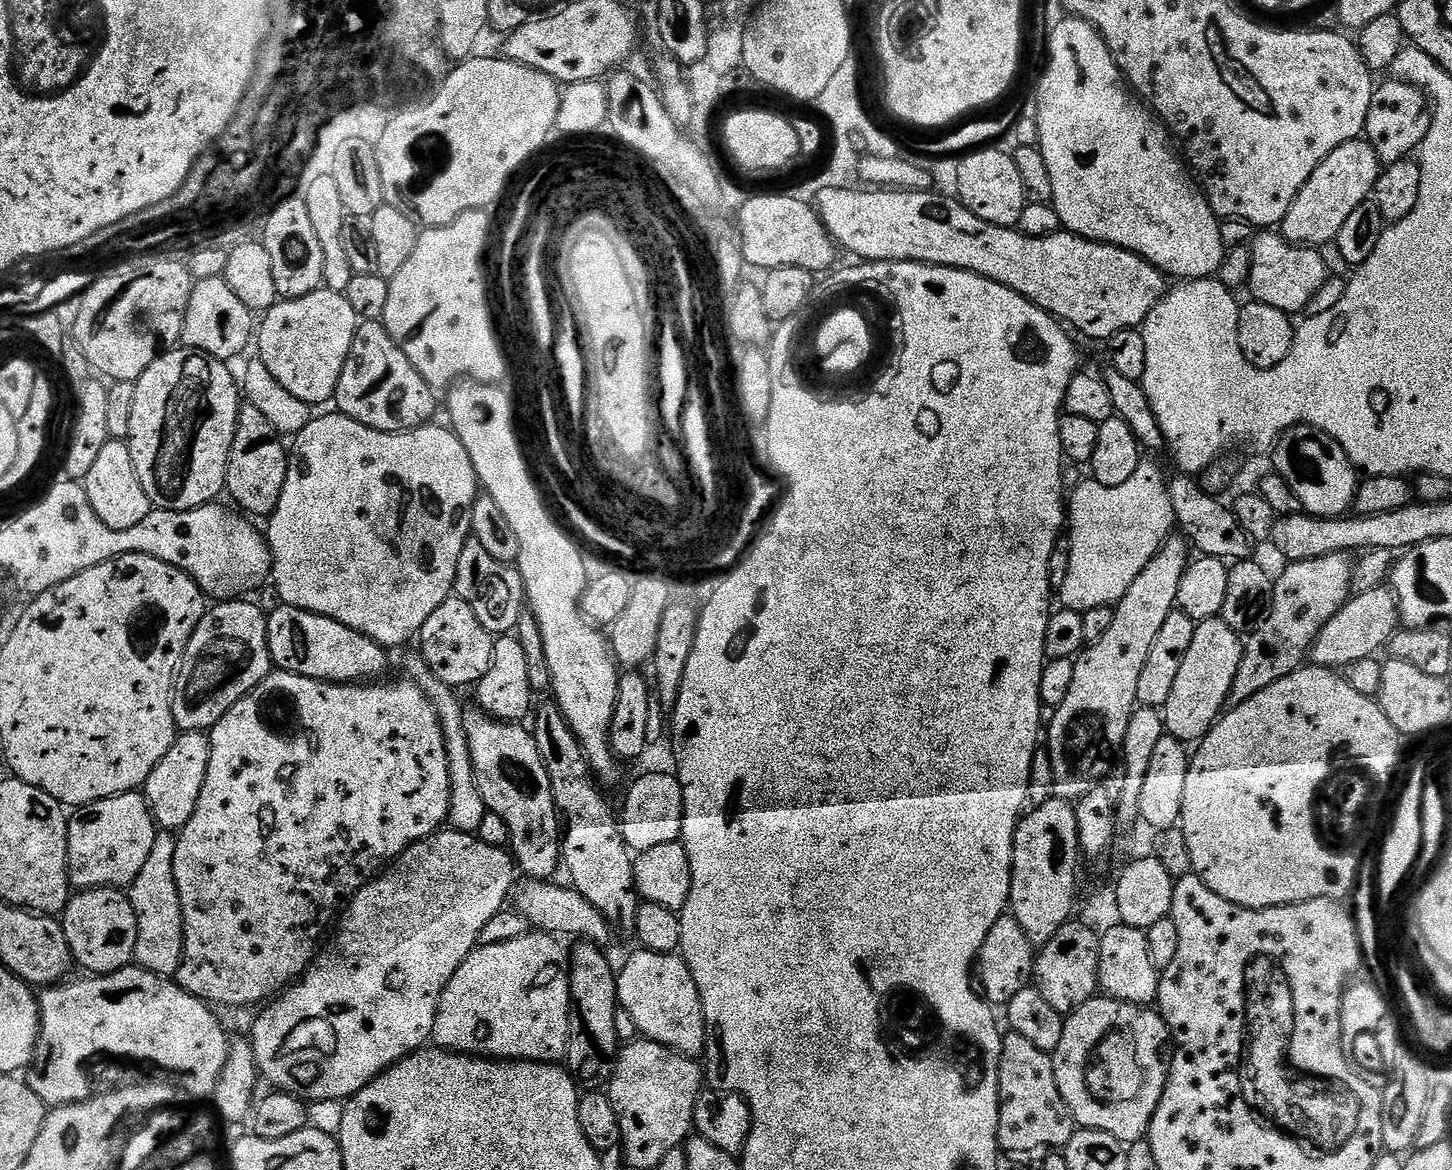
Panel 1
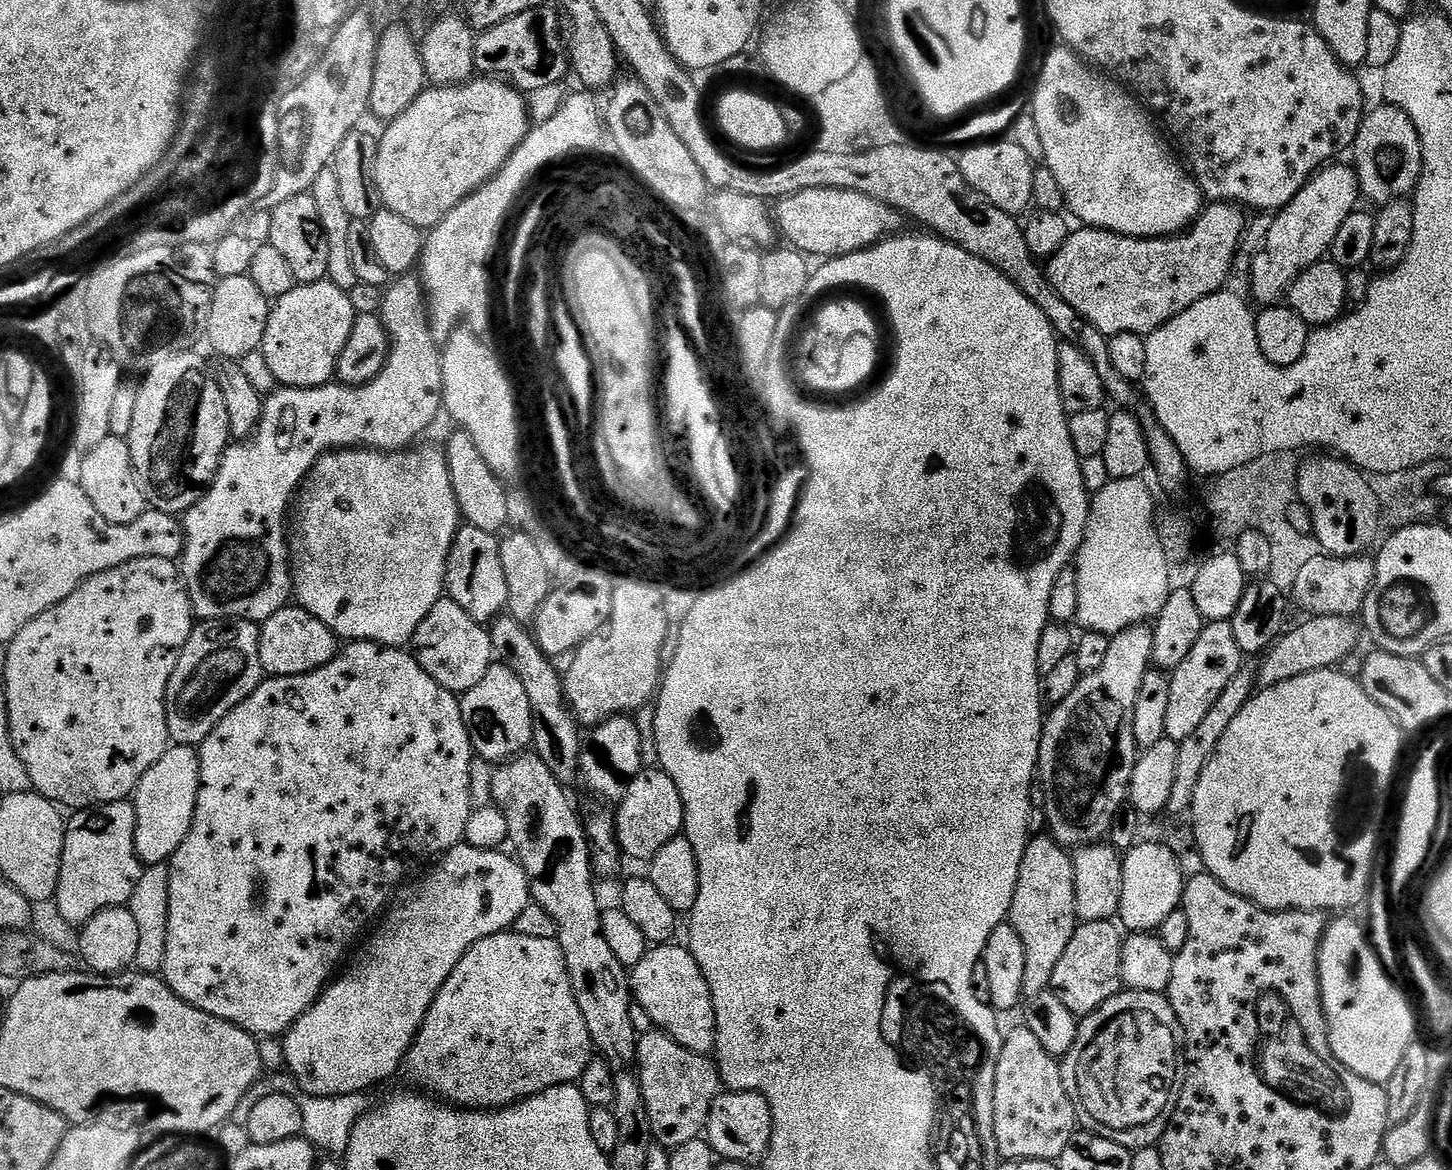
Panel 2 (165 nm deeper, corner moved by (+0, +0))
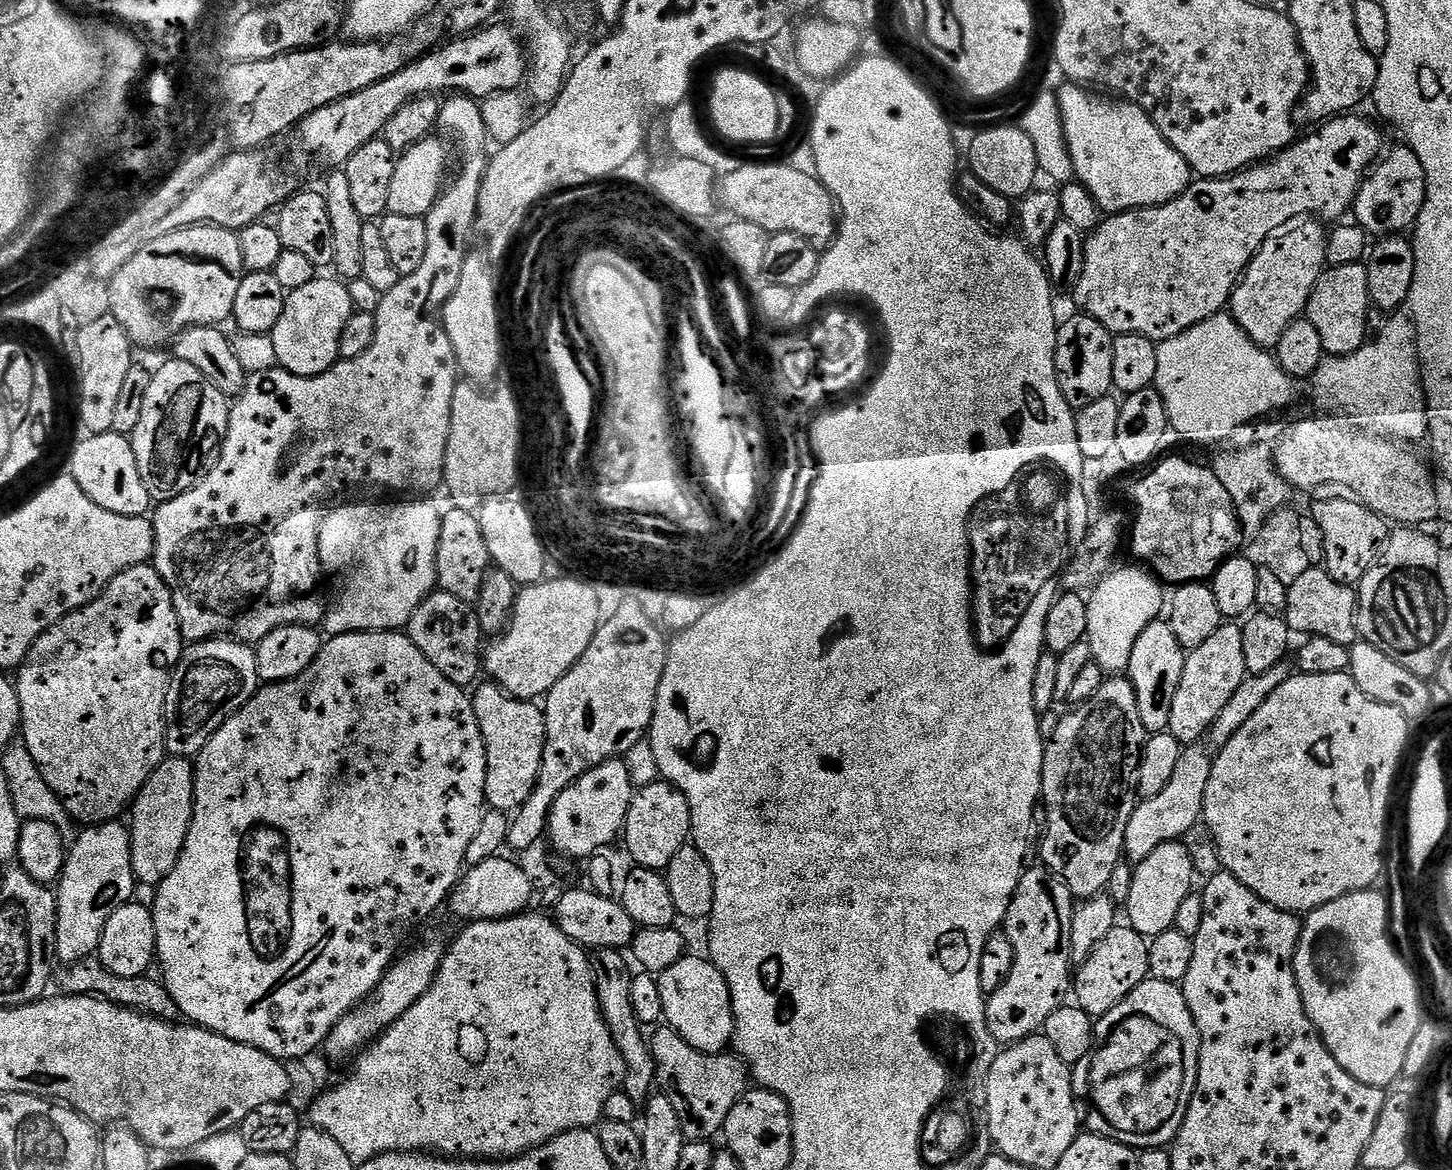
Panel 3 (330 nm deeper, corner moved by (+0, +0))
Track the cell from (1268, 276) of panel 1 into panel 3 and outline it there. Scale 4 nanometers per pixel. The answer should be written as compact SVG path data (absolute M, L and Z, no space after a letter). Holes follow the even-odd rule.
M1363 263L1332 266L1322 273L1308 299L1306 319L1318 330L1328 356L1354 354L1369 339L1368 270Z

